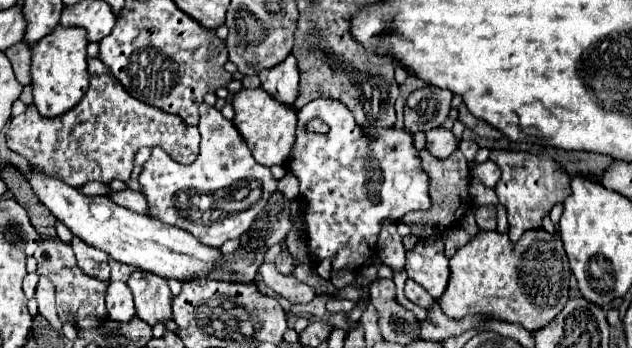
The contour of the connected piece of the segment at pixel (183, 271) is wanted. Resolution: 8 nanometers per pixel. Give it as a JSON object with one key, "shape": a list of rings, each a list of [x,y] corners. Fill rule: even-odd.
{"shape":[[[29,164],[27,182],[31,184],[35,196],[47,204],[49,212],[63,222],[73,236],[79,236],[85,244],[91,244],[93,248],[103,250],[113,260],[121,264],[135,266],[145,272],[153,272],[163,278],[175,278],[175,280],[189,280],[193,276],[203,276],[207,268],[213,266],[213,262],[221,256],[219,250],[209,248],[195,240],[189,232],[163,224],[161,220],[155,220],[151,216],[143,216],[137,212],[131,212],[107,196],[85,196],[77,188],[65,184],[63,180],[45,174],[35,164]]]}

